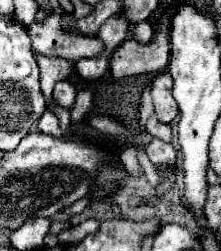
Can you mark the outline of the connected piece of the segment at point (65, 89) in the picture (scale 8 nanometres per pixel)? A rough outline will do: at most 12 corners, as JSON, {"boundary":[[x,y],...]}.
{"boundary":[[69,80],[55,84],[53,98],[57,104],[71,108],[77,90]]}

